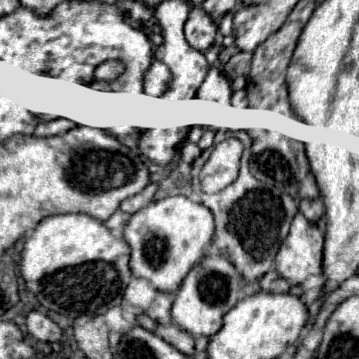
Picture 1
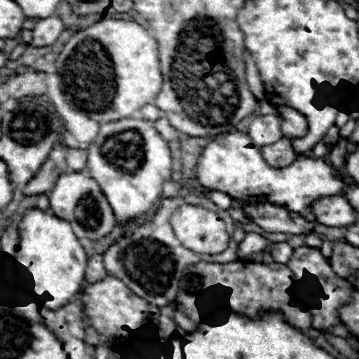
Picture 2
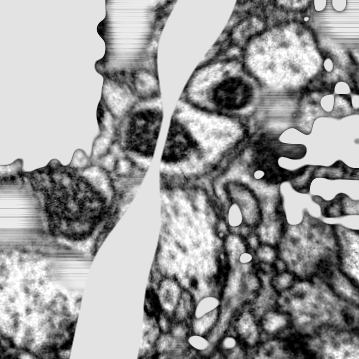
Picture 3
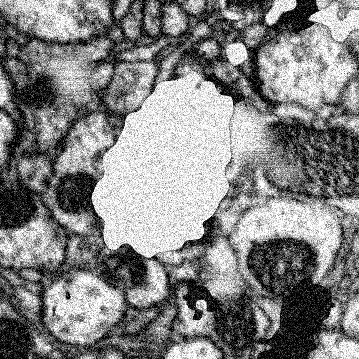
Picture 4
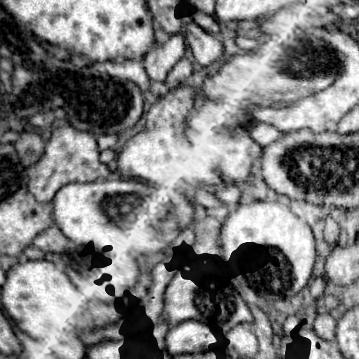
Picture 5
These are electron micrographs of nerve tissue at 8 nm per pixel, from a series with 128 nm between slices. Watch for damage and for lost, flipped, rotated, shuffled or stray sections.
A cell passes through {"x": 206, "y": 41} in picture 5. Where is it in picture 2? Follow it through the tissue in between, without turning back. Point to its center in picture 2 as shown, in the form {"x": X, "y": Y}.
{"x": 266, "y": 128}

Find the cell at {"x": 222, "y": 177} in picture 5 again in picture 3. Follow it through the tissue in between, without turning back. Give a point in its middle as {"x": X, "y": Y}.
{"x": 189, "y": 246}

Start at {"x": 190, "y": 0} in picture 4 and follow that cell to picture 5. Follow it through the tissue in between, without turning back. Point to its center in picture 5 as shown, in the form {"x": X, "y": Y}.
{"x": 204, "y": 0}

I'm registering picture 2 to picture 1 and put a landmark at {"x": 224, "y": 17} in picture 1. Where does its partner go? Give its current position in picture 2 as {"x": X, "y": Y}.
{"x": 331, "y": 236}

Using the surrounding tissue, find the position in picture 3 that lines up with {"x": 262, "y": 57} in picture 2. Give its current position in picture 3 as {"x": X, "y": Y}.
{"x": 40, "y": 258}

